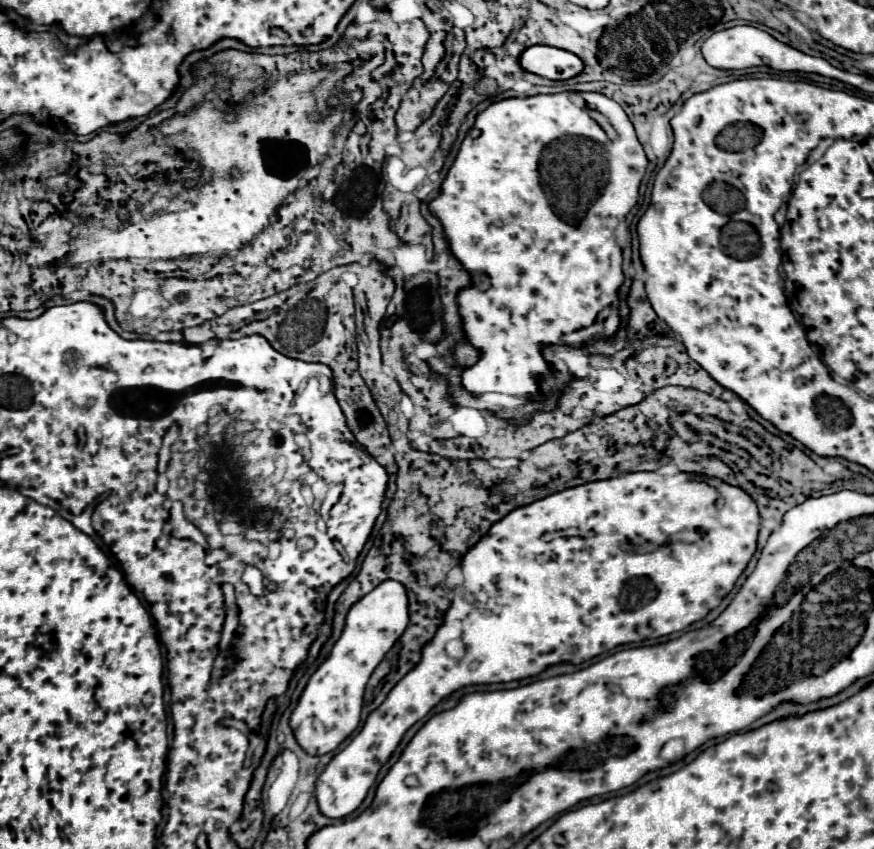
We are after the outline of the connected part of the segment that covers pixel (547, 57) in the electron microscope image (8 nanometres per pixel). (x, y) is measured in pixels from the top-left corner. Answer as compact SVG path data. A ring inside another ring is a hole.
M534 45L528 47L520 59L522 67L530 73L536 73L546 79L572 79L578 73L582 73L584 63L578 55L550 47L550 45Z

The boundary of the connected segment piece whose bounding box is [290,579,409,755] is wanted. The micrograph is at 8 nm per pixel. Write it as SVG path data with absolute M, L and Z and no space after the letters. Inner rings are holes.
M392 579L380 583L346 613L342 635L332 645L324 663L308 679L296 709L290 717L290 727L298 745L310 755L334 751L360 723L362 695L368 677L384 659L386 651L396 643L409 623L409 602L402 583Z

